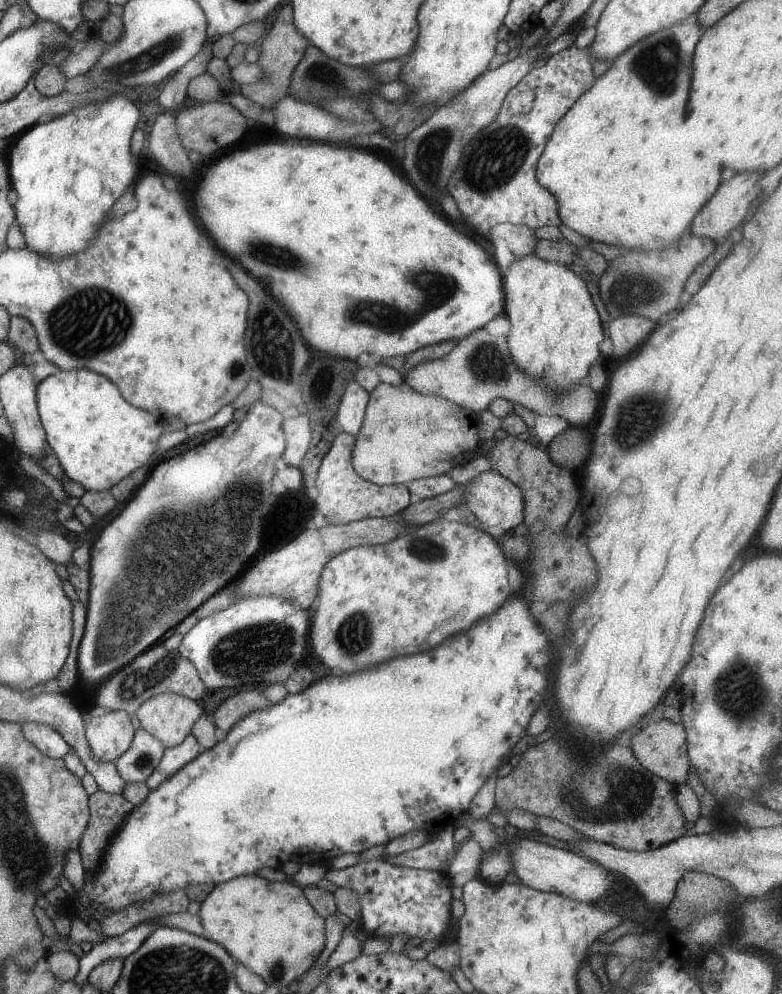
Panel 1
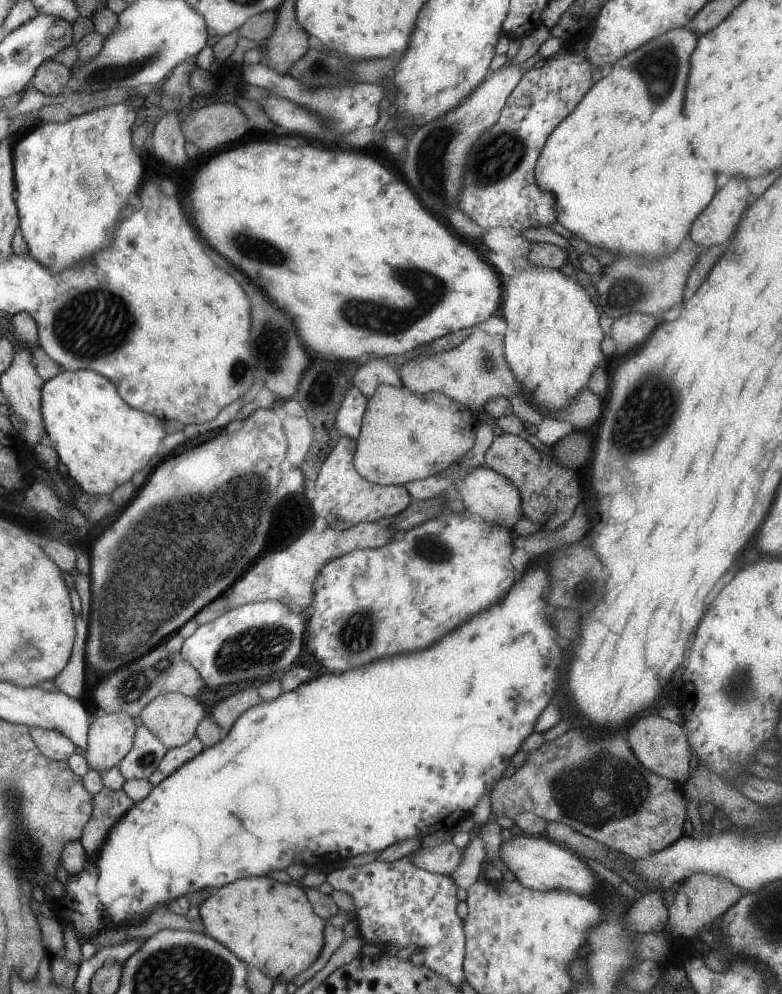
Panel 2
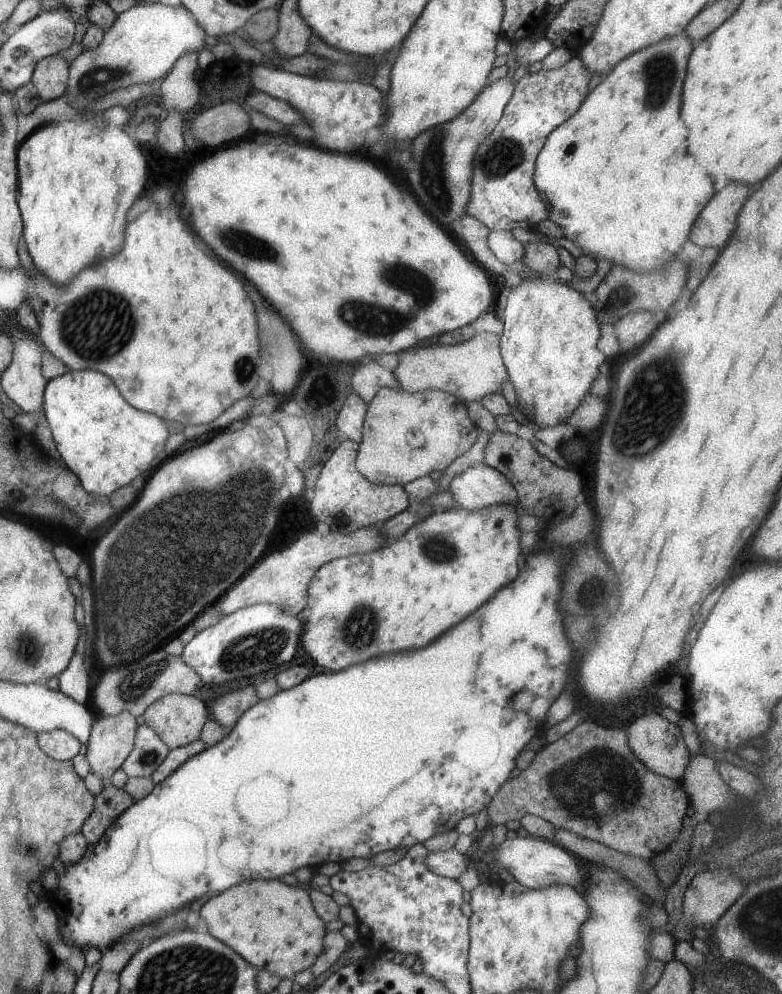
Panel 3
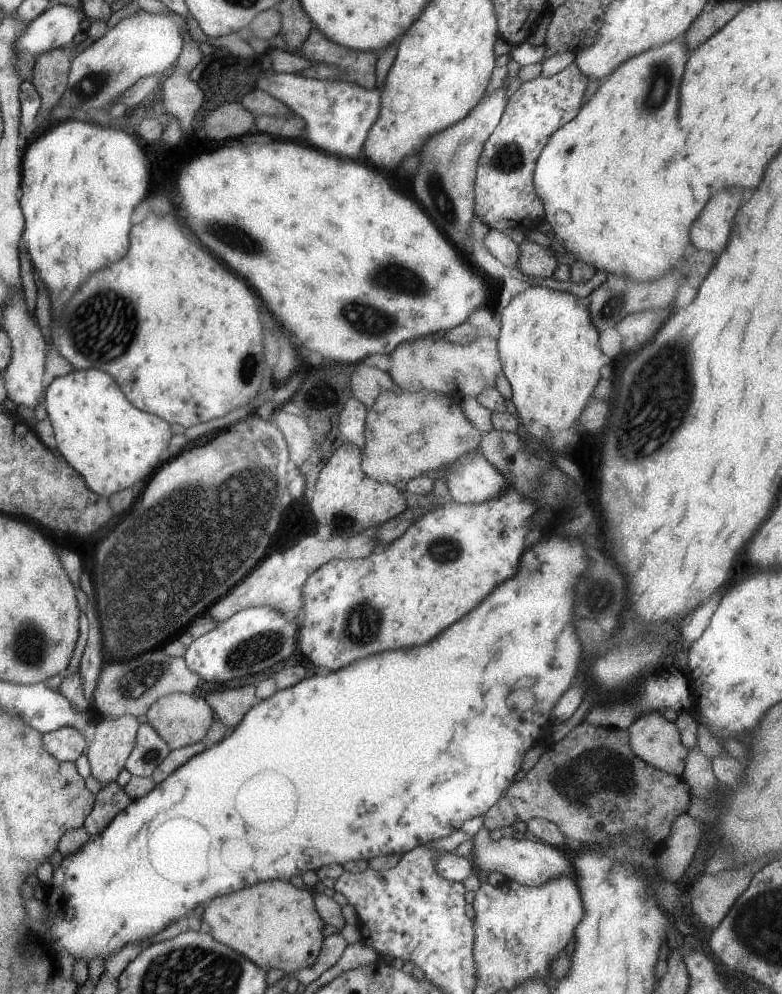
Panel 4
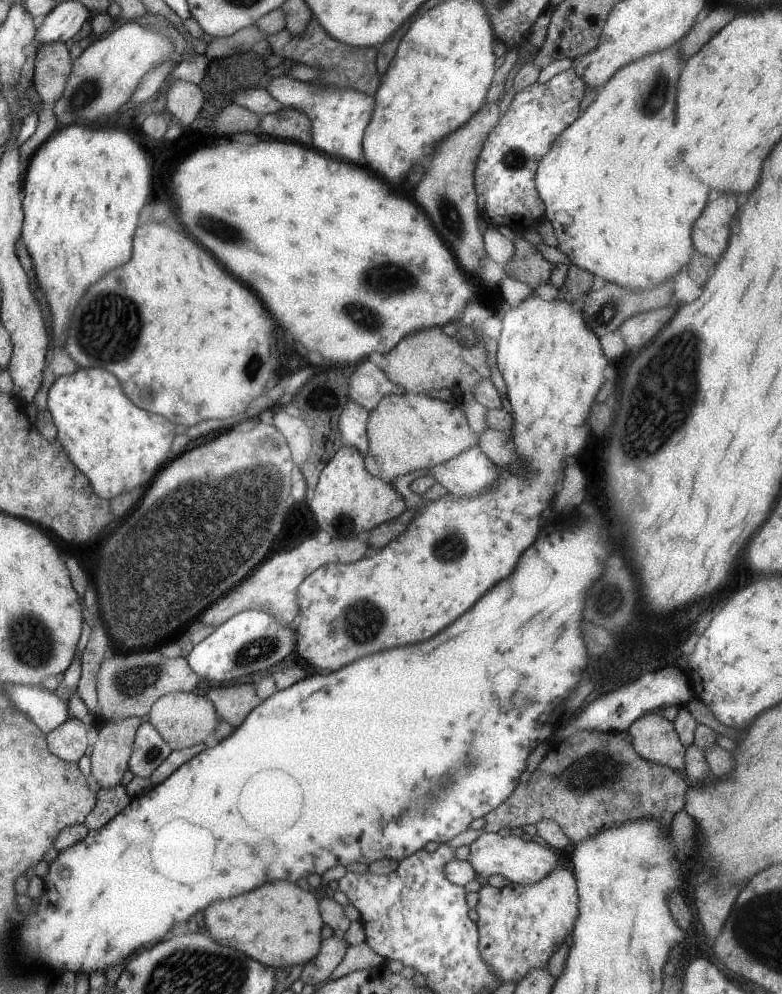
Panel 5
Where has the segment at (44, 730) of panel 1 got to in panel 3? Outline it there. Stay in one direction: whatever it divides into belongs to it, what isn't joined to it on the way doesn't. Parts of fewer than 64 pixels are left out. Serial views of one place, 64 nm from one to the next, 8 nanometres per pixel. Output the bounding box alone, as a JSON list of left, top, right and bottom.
[36,729,84,762]

